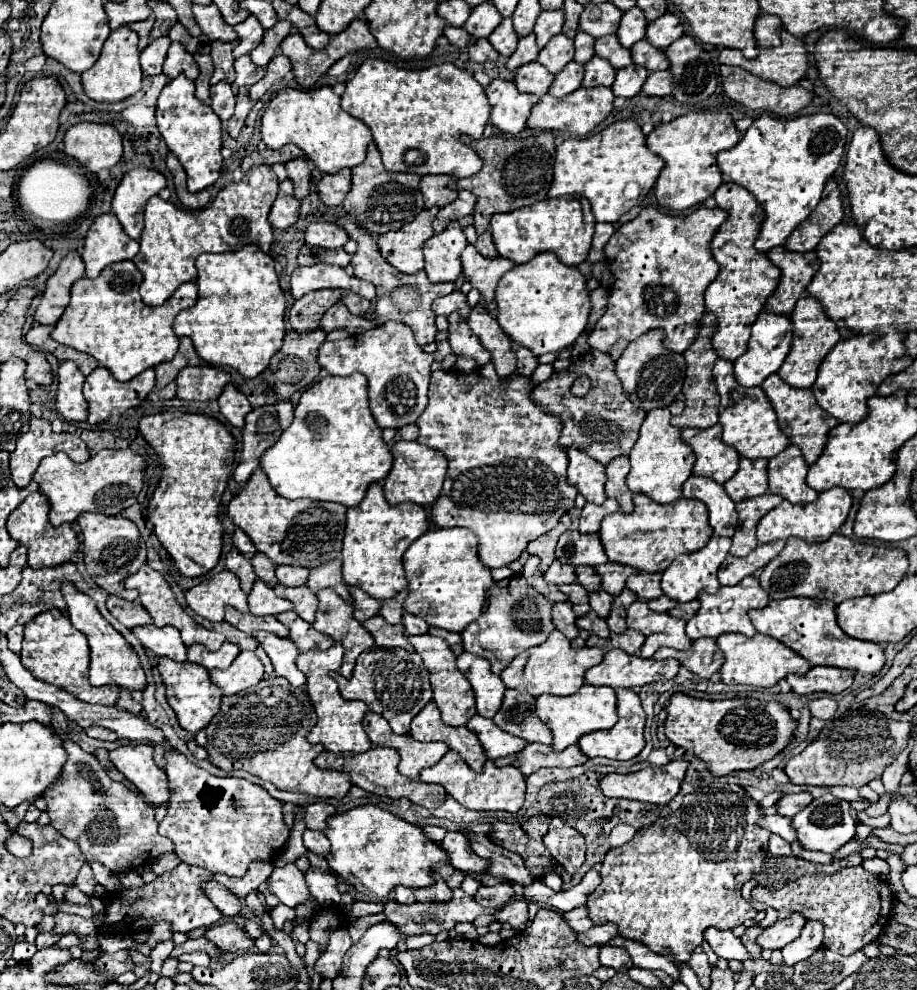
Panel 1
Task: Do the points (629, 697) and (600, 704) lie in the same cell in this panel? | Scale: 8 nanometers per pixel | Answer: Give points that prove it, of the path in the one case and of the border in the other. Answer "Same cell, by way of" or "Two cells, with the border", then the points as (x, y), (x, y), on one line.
Two cells, with the border (578, 744), (579, 739), (582, 738), (583, 735), (588, 735), (600, 730), (612, 729), (617, 724), (618, 713), (616, 690)

